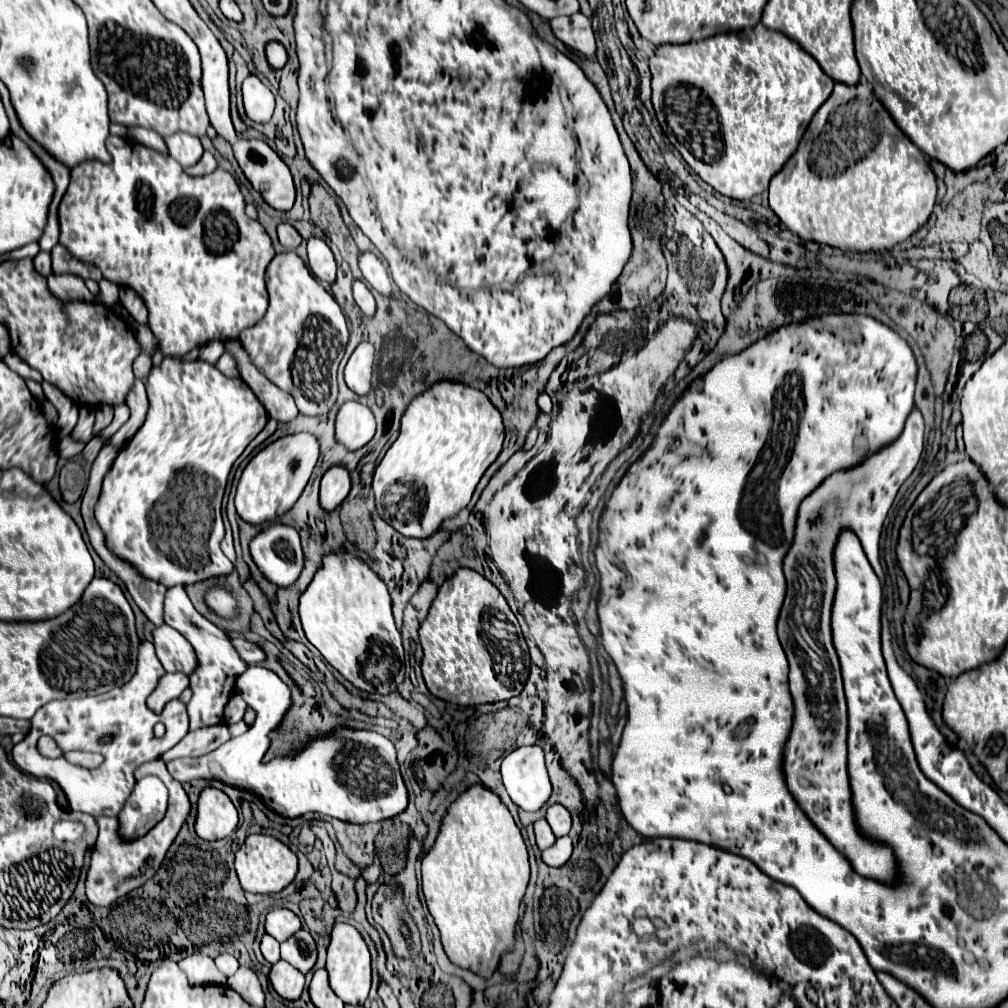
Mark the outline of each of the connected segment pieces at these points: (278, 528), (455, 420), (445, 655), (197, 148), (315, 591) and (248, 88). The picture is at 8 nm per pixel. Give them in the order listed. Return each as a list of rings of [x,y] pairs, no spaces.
[[[276,523],[250,541],[250,553],[264,577],[276,587],[290,587],[302,571],[304,555],[294,527]]]
[[[440,381],[432,385],[428,391],[412,399],[402,417],[398,439],[390,445],[382,461],[376,465],[372,491],[376,495],[378,515],[404,537],[430,537],[440,529],[442,521],[454,517],[460,509],[470,503],[480,477],[484,475],[488,465],[498,457],[502,441],[502,417],[482,391],[454,381]]]
[[[458,569],[450,579],[438,587],[438,595],[432,601],[428,617],[420,625],[420,643],[424,649],[422,673],[428,691],[444,701],[456,705],[482,705],[508,701],[518,693],[514,687],[504,687],[494,671],[492,655],[488,653],[482,635],[480,621],[486,605],[496,605],[500,591],[472,569]]]
[[[182,131],[166,137],[166,145],[168,145],[170,157],[174,157],[182,167],[196,165],[204,153],[200,139],[190,133],[182,133]]]
[[[326,555],[322,569],[300,597],[300,619],[308,641],[354,687],[390,695],[404,681],[404,649],[394,625],[384,581],[356,555]]]
[[[250,75],[244,79],[242,95],[244,95],[246,115],[252,121],[256,121],[256,123],[270,121],[272,111],[274,111],[274,95],[256,75]]]

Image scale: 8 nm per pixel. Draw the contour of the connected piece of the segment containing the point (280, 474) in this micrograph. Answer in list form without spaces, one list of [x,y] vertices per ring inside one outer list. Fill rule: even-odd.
[[[310,433],[286,435],[264,447],[256,457],[250,459],[238,481],[238,491],[236,491],[238,515],[250,525],[260,525],[264,521],[272,521],[284,515],[302,495],[310,479],[310,473],[318,461],[318,455],[320,455],[318,439]]]

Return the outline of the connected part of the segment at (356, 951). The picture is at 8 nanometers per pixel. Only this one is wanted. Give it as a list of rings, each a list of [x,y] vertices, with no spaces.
[[[336,923],[332,929],[332,939],[328,945],[326,971],[332,991],[348,1005],[364,1005],[370,991],[370,951],[362,935],[346,923]]]

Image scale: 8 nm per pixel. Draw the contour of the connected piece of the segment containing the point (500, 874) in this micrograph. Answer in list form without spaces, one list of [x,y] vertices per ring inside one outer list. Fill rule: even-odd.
[[[472,785],[460,795],[442,821],[440,835],[428,855],[422,859],[422,889],[428,911],[440,931],[448,959],[474,975],[488,979],[500,965],[502,955],[514,949],[516,923],[520,915],[520,901],[530,879],[528,851],[510,811],[498,795],[484,785]]]

